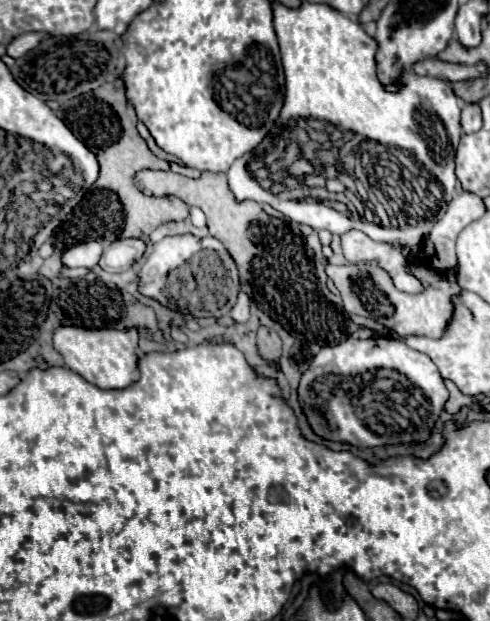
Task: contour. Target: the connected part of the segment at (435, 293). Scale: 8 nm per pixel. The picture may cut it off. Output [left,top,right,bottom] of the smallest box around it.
[324,263,462,339]

